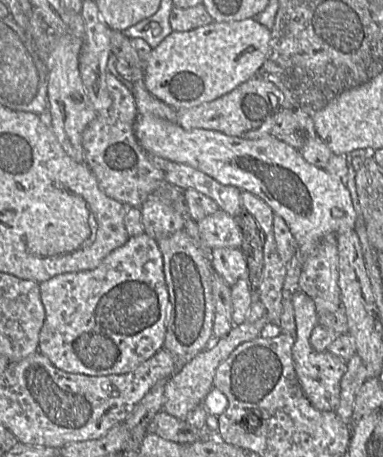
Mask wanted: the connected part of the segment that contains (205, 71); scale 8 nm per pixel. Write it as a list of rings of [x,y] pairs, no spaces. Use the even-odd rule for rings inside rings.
[[[255,18],[239,21],[213,21],[189,31],[173,31],[145,59],[144,85],[157,99],[176,110],[213,101],[251,79],[270,53],[271,29]]]

